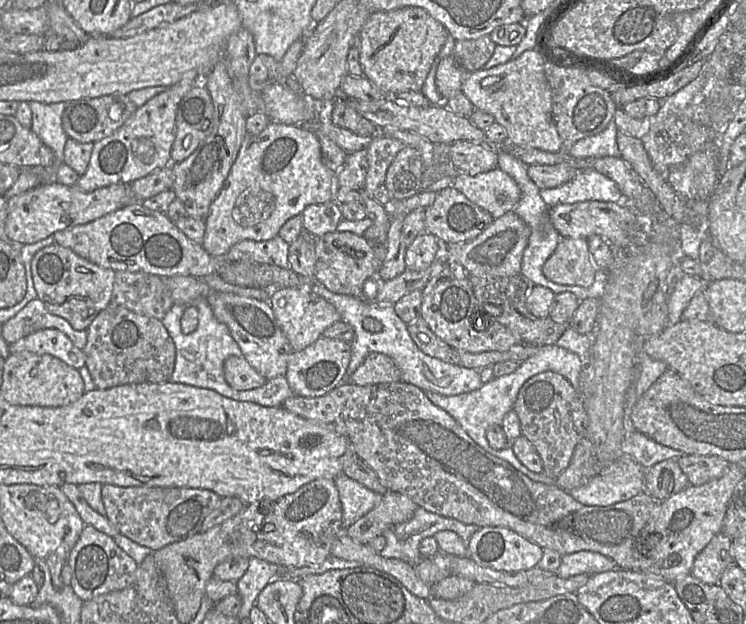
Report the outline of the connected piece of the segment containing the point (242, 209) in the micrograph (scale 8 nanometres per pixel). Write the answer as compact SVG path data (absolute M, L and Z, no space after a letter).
M281 123L270 124L258 135L246 135L231 171L215 200L211 203L209 213L204 219L206 224L202 247L213 257L219 258L229 249L242 240L268 241L278 235L280 228L292 217L301 215L303 210L313 204L324 204L335 199L337 188L337 173L328 168L322 161L321 146L318 137L310 131L303 130L300 126L285 125Z

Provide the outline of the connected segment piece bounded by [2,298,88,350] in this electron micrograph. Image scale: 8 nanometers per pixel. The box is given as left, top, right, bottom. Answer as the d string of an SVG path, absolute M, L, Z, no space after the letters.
M39 298L28 302L22 310L4 323L2 336L11 344L33 332L47 328L62 331L82 350L87 343L87 330L75 330L66 319L48 311Z

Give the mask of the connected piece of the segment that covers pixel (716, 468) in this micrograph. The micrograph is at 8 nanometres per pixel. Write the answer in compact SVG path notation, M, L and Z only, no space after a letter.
M688 455L677 459L691 486L699 486L721 478L730 463L718 456Z

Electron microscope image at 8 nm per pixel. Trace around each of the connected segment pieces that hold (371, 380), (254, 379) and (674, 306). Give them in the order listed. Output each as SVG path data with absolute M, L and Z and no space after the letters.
M372 352L348 378L348 382L366 386L401 381L400 370L393 360L381 353Z
M242 355L228 357L224 362L223 372L226 382L236 390L258 388L267 381Z
M683 274L668 297L668 324L681 321L682 313L690 300L705 287L706 283L699 277Z

